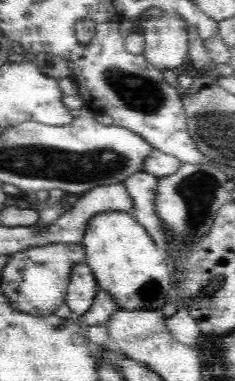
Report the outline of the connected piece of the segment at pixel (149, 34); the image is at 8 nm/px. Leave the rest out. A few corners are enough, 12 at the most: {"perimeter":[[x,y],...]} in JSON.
{"perimeter":[[183,17],[142,25],[143,57],[160,71],[188,61]]}

